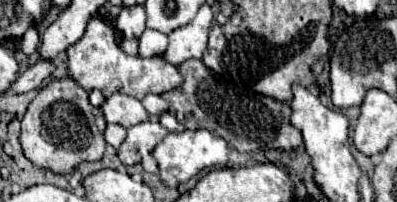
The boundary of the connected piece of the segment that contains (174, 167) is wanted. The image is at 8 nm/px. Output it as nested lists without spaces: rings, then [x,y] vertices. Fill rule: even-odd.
[[[184,130],[184,132],[172,132],[168,134],[156,148],[154,158],[160,166],[160,180],[166,186],[178,186],[202,170],[208,168],[224,168],[228,162],[228,144],[220,136],[210,134],[208,130]]]

